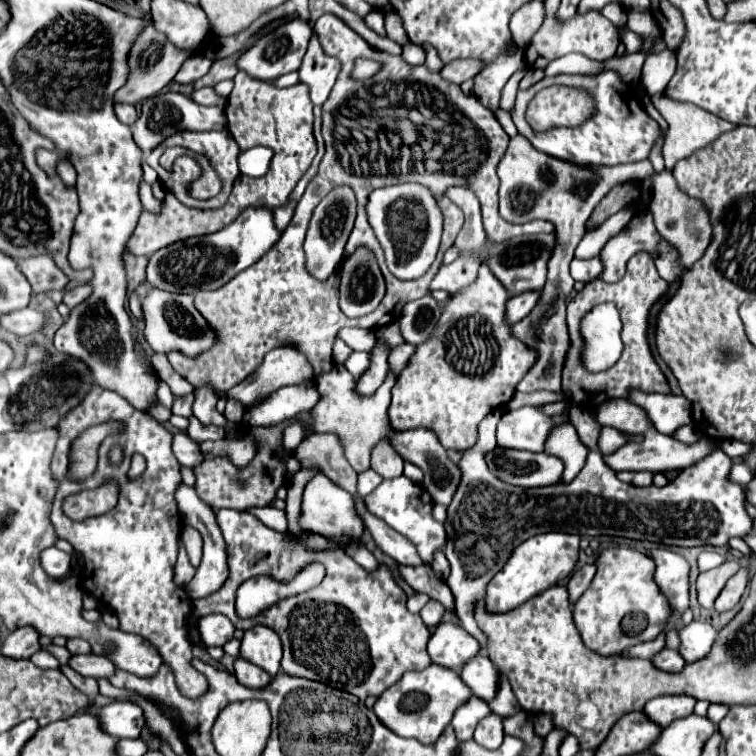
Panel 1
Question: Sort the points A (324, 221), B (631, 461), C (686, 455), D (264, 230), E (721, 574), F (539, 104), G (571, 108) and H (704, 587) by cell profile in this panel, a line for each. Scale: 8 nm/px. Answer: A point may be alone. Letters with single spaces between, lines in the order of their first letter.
A
B C
D
E H
F G

